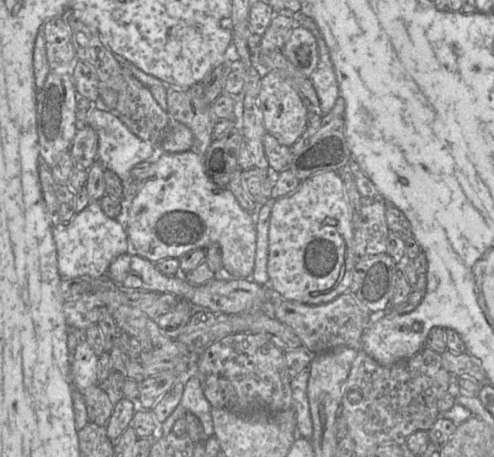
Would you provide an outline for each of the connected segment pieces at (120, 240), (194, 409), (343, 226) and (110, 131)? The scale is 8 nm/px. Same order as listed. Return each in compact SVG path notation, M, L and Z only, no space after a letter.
M91 201L68 223L53 227L61 278L98 278L104 276L111 262L119 255L132 252L125 225L108 217L100 201Z
M190 374L184 379L184 390L176 409L162 423L159 423L158 434L168 434L176 420L186 413L195 415L202 424L204 434L209 438L214 436L211 405L206 399L200 381L196 374Z
M338 172L316 173L294 192L273 200L268 232L269 286L285 300L309 305L328 303L348 292L356 263L353 229L351 206Z
M94 105L87 114L84 125L92 127L98 134L97 161L105 167L105 170L116 173L123 184L132 179L131 170L134 166L144 161L153 160L159 152L159 147L140 139L116 114L104 107Z

